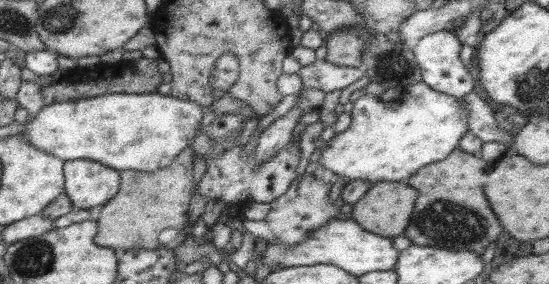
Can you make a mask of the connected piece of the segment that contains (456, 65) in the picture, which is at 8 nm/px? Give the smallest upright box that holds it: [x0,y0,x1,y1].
[413,29,474,98]

